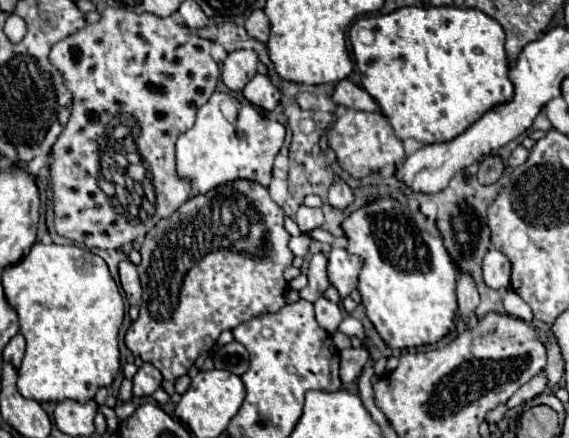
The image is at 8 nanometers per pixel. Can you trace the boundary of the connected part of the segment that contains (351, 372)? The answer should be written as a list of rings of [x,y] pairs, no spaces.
[[[362,345],[358,349],[350,347],[350,349],[344,349],[340,351],[340,379],[342,383],[352,383],[360,377],[364,365],[368,361],[368,349]]]

